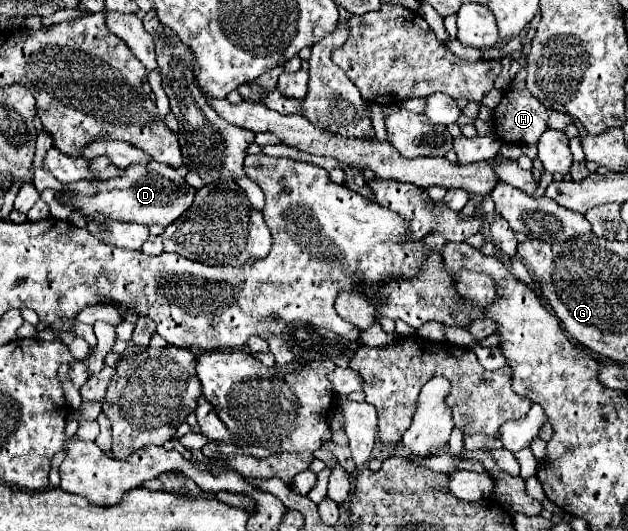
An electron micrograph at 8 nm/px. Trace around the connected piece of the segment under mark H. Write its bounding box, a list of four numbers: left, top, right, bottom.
[494,67,572,143]

